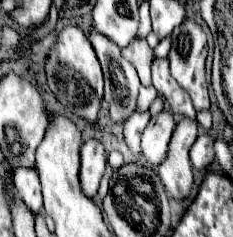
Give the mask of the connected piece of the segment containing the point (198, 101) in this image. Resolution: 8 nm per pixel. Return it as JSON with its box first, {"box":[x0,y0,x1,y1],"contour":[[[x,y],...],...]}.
{"box":[168,19,210,111],"contour":[[[184,19],[170,37],[172,49],[168,61],[172,77],[190,95],[196,111],[210,109],[210,91],[204,73],[206,33],[192,19]]]}

